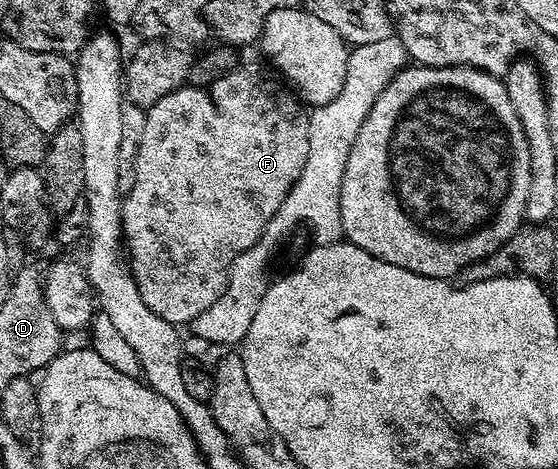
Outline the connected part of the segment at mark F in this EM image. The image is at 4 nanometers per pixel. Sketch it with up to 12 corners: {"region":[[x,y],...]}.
{"region":[[236,68],[146,107],[121,202],[141,300],[189,324],[309,160]]}

